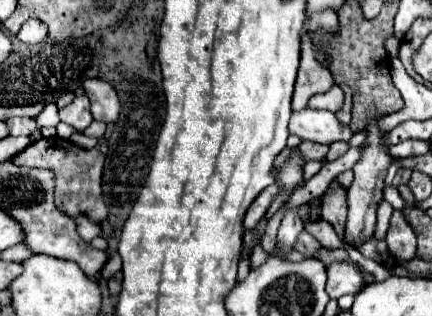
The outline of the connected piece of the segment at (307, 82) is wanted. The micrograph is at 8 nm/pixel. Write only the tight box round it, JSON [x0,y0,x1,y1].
[293,33,335,111]

